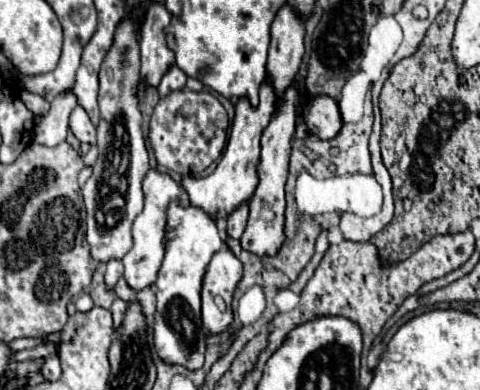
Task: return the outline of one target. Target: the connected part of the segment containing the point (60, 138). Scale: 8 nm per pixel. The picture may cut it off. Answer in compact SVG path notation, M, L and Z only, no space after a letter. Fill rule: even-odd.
M69 91L63 95L57 95L51 101L49 113L43 117L43 121L35 127L33 139L45 147L55 147L65 141L67 135L67 123L69 123L69 113L77 107L75 95Z

